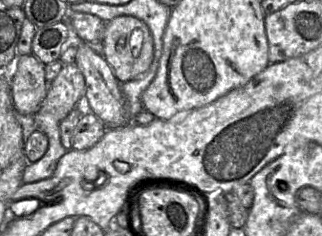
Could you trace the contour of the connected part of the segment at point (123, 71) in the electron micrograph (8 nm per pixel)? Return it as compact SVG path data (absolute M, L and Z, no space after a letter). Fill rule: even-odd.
M118 16L106 22L103 57L120 83L143 77L153 61L153 37L145 22L134 16Z

